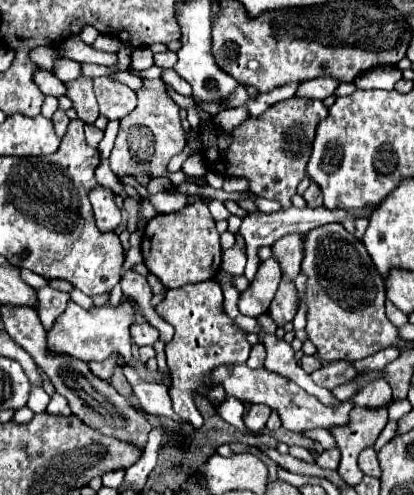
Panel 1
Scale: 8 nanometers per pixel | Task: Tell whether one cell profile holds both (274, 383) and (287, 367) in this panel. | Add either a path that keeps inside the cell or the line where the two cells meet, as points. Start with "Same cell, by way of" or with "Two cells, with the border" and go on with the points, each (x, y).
Two cells, with the border (264, 368), (279, 373), (283, 377), (288, 377), (299, 385), (301, 389), (304, 389), (309, 395), (314, 395), (326, 406), (337, 408), (340, 402)

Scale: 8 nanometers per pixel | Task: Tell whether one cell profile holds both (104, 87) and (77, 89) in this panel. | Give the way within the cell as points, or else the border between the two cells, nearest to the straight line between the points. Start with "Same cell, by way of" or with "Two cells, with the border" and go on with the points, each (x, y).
Two cells, with the border (93, 78), (94, 92), (97, 98), (97, 103), (100, 107), (100, 115)

